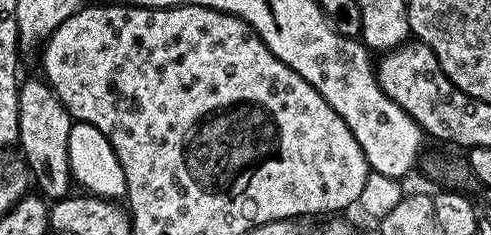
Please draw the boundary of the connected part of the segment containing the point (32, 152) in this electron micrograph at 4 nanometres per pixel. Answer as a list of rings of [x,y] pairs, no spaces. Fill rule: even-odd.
[[[26,79],[19,85],[18,94],[18,130],[20,131],[18,148],[22,159],[28,164],[28,171],[37,188],[49,201],[61,200],[73,191],[74,181],[70,170],[70,130],[74,123],[72,115],[62,106],[54,90],[43,79]]]

